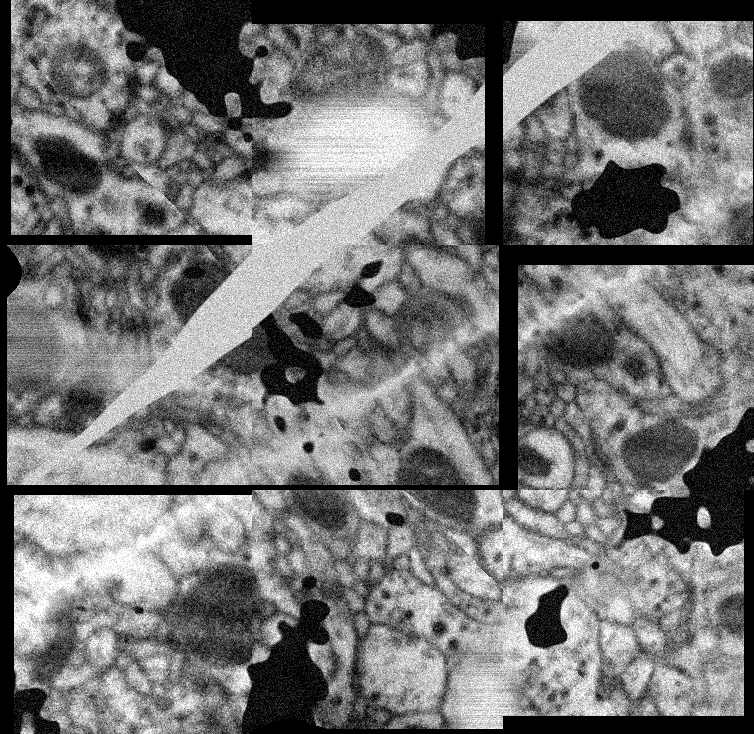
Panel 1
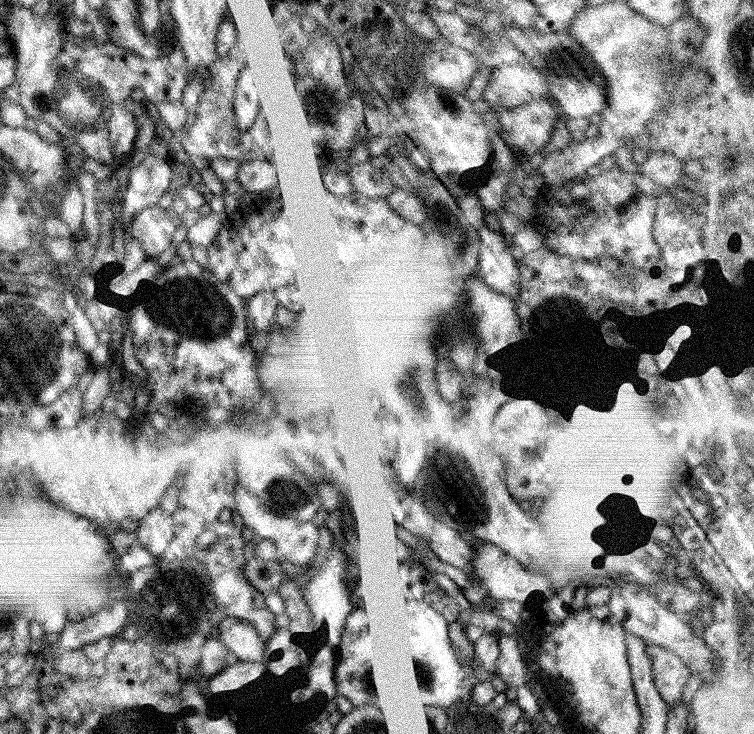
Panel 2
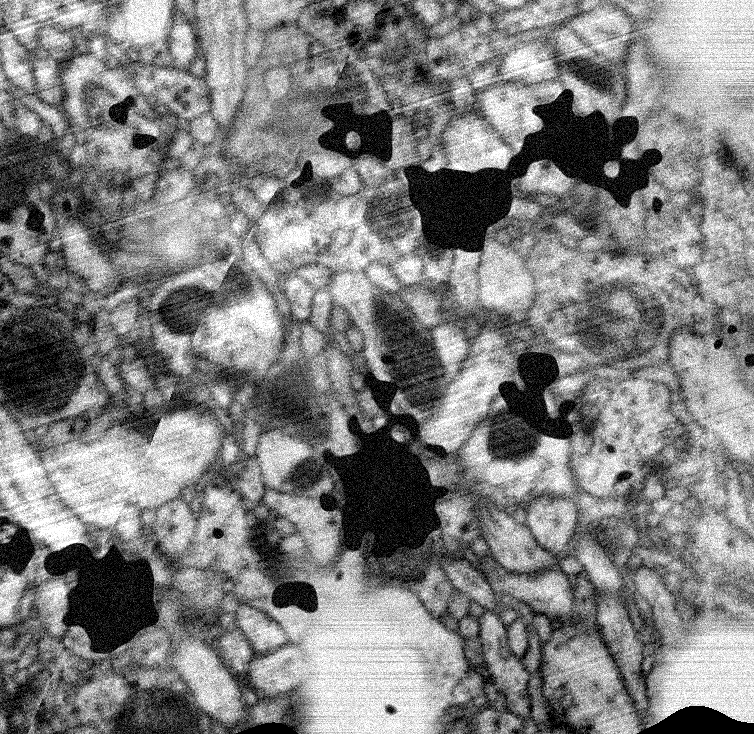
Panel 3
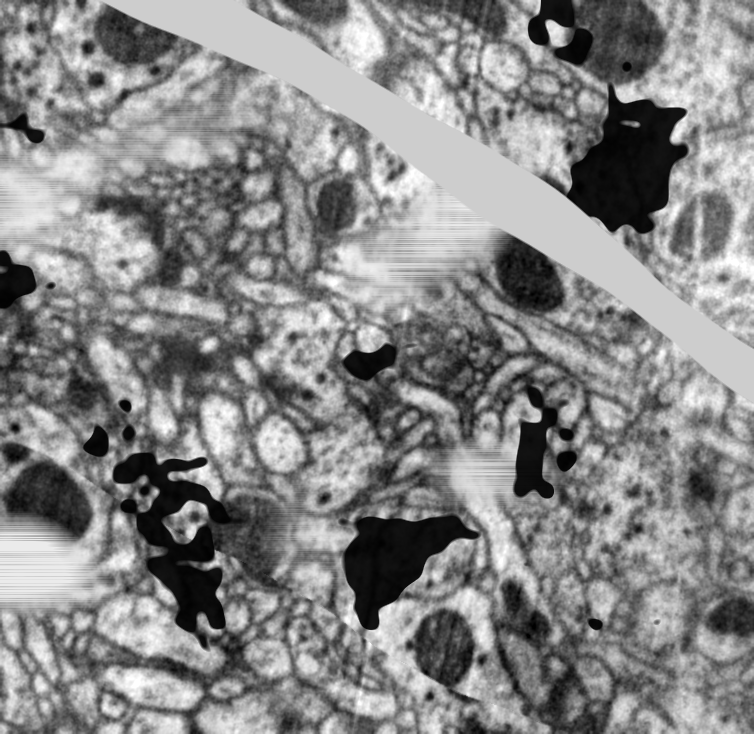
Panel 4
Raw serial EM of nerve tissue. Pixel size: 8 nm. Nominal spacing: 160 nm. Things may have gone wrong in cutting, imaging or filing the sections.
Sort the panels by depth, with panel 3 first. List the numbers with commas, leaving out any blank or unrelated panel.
3, 2, 1, 4

